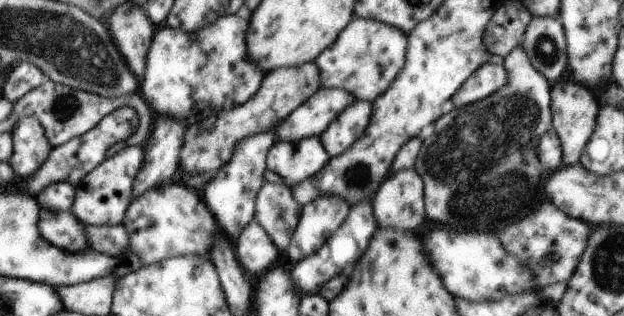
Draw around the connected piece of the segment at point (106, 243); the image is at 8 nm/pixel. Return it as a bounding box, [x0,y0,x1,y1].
[86,224,129,257]

